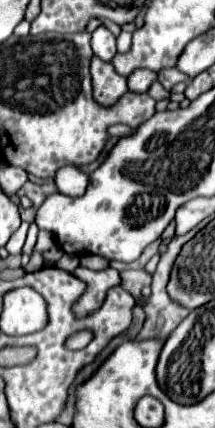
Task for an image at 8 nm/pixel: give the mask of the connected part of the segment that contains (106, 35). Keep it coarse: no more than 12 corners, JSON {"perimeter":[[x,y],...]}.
{"perimeter":[[100,26],[92,34],[92,50],[110,62],[116,54],[116,36]]}

